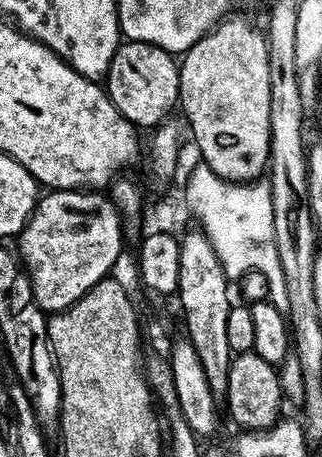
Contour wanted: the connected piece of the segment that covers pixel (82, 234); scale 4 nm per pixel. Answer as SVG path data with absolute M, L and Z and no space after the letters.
M91 188L82 190L51 190L44 193L31 213L25 229L17 235L17 253L31 276L35 299L44 312L58 312L69 308L85 292L89 292L102 278L108 277L123 250L125 235L123 220L108 195Z

